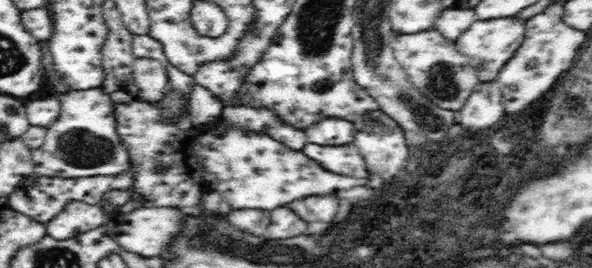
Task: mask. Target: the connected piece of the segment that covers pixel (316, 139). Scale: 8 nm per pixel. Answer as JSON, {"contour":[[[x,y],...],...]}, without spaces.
{"contour":[[[326,118],[304,132],[308,134],[308,142],[320,146],[342,146],[354,140],[354,126],[342,118]]]}

